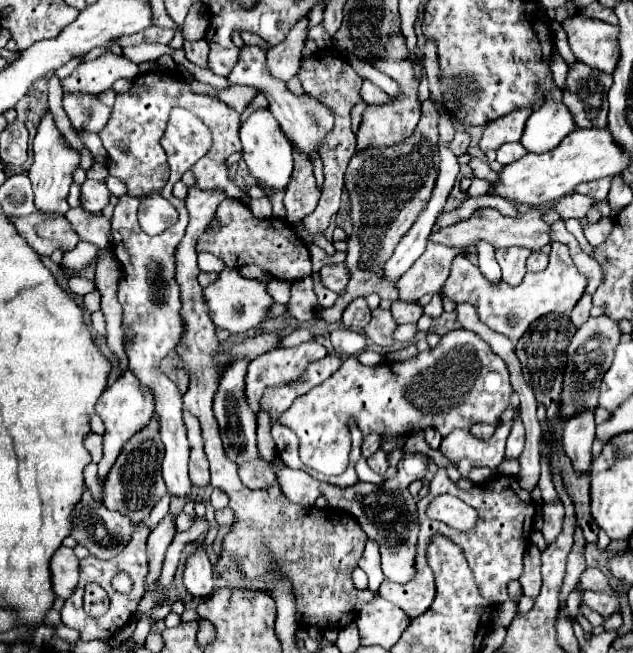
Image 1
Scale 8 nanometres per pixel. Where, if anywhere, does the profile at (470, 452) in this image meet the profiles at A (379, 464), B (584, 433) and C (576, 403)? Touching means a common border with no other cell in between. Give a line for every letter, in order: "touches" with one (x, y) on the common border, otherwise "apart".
A: apart
B: apart
C: apart

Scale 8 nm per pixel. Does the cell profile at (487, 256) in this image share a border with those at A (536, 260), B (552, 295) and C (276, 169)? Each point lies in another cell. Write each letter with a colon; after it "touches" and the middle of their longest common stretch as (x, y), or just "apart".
A: apart
B: touches (486, 276)
C: apart

